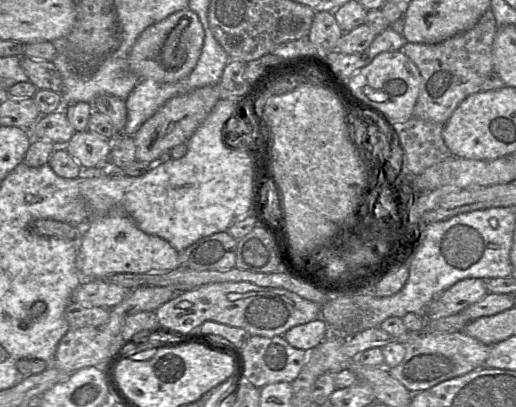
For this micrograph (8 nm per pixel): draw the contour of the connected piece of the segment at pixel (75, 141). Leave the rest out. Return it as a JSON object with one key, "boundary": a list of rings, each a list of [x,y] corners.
{"boundary":[[[88,130],[75,131],[63,147],[83,169],[95,169],[108,161],[112,140]]]}

